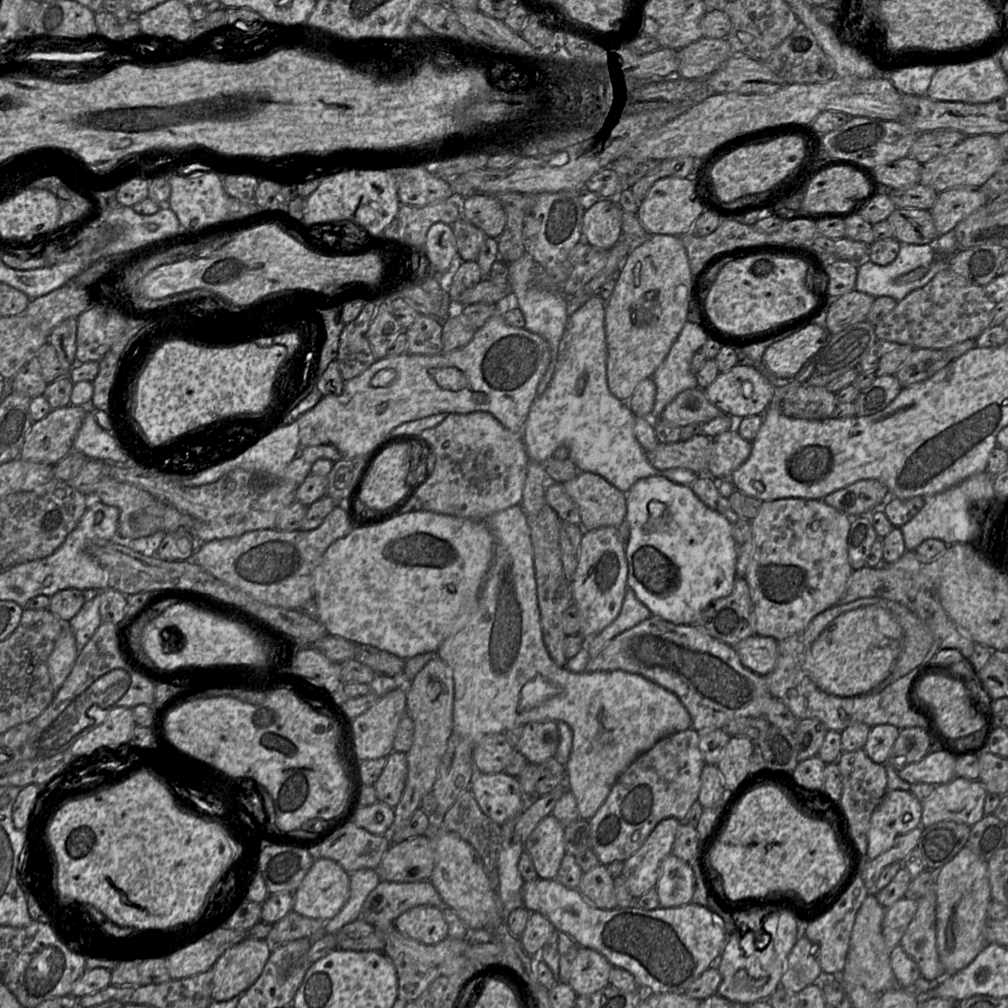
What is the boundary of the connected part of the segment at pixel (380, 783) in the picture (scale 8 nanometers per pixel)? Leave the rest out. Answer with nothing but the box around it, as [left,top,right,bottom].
[374,751,407,808]

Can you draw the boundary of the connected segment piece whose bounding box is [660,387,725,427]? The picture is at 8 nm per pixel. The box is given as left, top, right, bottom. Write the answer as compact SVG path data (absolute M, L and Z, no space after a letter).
M700 387L679 393L662 411L660 418L684 427L691 423L705 423L725 414L716 407Z

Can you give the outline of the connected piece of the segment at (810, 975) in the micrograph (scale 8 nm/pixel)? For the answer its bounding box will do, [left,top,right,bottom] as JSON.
[780,936,823,994]

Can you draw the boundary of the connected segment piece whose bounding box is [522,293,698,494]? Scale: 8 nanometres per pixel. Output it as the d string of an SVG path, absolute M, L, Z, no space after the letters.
M598 293L592 295L578 309L571 310L564 334L564 345L560 350L553 377L543 394L534 400L522 428L527 454L530 460L543 464L553 456L559 446L565 445L569 448L569 458L579 472L598 474L625 494L636 481L649 476L664 476L674 483L691 486L698 477L693 471L685 468L658 470L650 463L647 452L634 434L636 416L627 401L616 398L608 388L605 312L606 302Z

